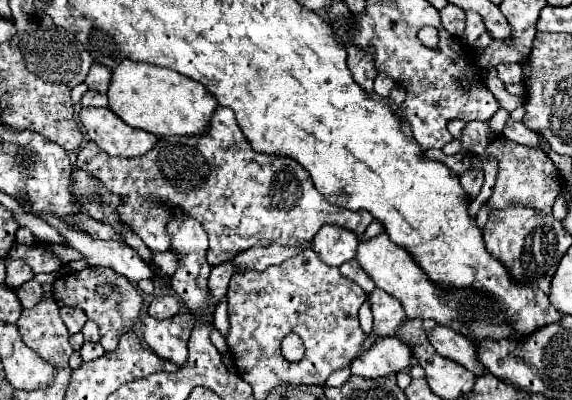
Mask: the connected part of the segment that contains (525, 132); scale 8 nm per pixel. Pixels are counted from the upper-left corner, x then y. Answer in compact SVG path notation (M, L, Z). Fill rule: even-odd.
M508 121L506 127L504 127L504 137L510 139L510 141L516 141L520 145L526 145L526 147L538 147L538 135L534 131L530 131L524 123L516 123L516 121Z

